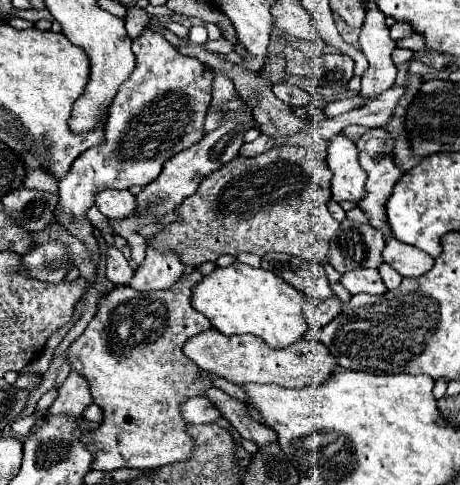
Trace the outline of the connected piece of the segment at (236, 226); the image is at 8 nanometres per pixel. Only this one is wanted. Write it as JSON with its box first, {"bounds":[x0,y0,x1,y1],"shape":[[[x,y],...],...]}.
{"bounds":[147,146,339,268],"shape":[[[279,146],[255,158],[237,156],[215,174],[209,174],[201,182],[199,190],[185,198],[177,208],[181,220],[167,224],[159,234],[147,238],[147,244],[159,246],[159,250],[175,250],[183,264],[193,268],[203,262],[215,262],[219,256],[237,256],[241,252],[257,256],[267,252],[285,252],[309,262],[327,262],[329,240],[339,230],[339,222],[335,222],[327,210],[327,202],[331,200],[331,176],[333,174],[325,162],[307,162],[307,148]]]}

